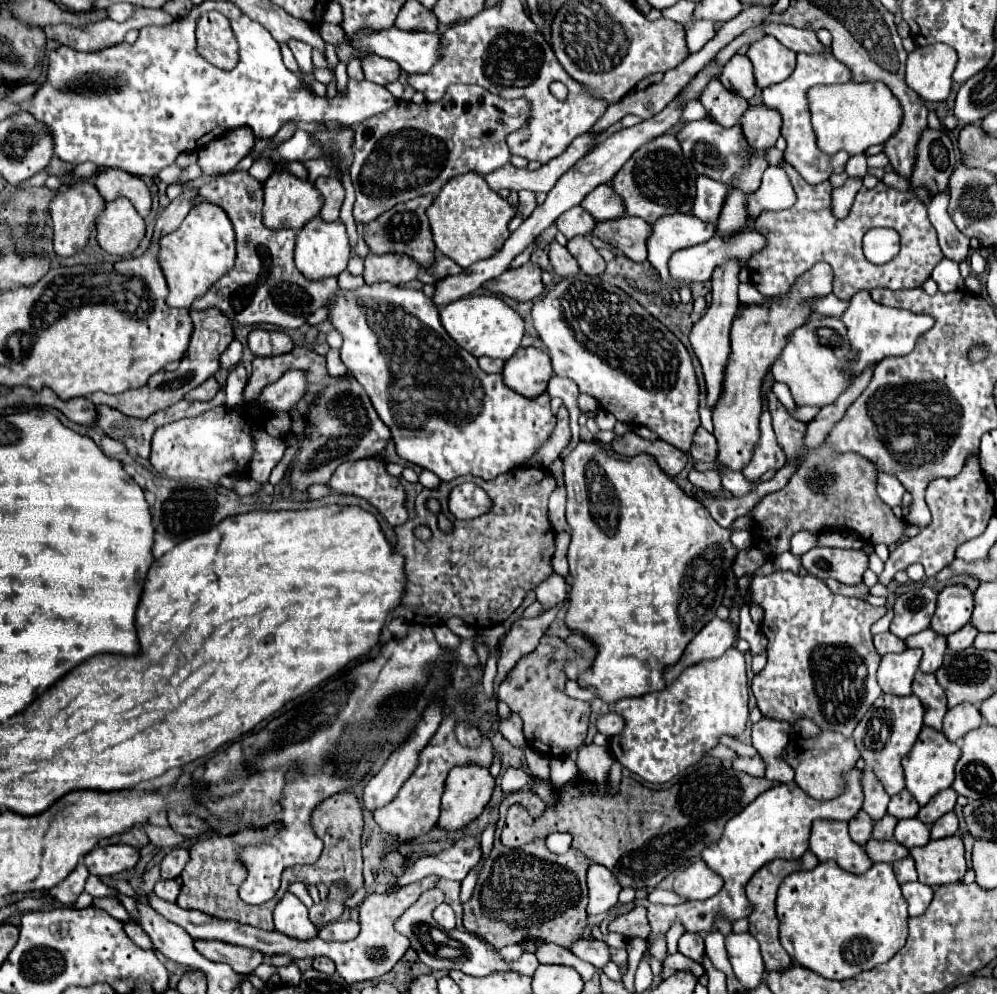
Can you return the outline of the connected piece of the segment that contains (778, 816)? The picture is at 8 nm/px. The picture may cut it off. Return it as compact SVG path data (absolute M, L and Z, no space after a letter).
M854 769L844 775L846 785L842 795L828 801L816 801L810 799L794 781L782 783L772 787L770 791L764 791L758 795L746 809L742 809L738 815L734 815L722 833L722 839L718 843L712 843L702 851L702 859L706 865L722 875L724 887L714 897L702 901L702 903L684 903L678 907L672 905L654 905L646 897L634 899L634 905L644 905L648 911L648 921L652 927L652 937L658 933L666 933L670 929L670 923L674 919L680 919L686 927L686 931L714 931L714 911L724 911L724 915L730 921L738 921L742 917L748 917L752 913L752 905L744 893L744 887L748 879L768 861L772 859L798 859L808 849L808 837L810 837L810 825L814 819L838 819L838 821L850 821L860 809L862 809L862 775L864 771Z

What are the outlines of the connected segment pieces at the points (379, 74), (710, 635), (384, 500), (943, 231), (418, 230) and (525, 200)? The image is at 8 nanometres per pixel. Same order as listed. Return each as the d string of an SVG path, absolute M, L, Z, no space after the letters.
M366 55L362 59L362 69L368 81L378 83L378 85L388 85L400 77L400 67L394 61L376 57L376 55Z
M714 617L694 639L692 643L686 647L684 655L680 657L676 671L672 671L672 667L668 667L664 671L664 679L666 683L672 683L682 669L702 661L702 659L716 659L720 657L724 651L728 651L734 643L736 643L736 635L738 629L736 625L732 625L730 621L722 621L718 617Z
M368 457L368 459L358 459L358 461L346 461L342 463L334 475L328 481L328 487L334 493L340 495L354 495L360 499L366 499L370 505L374 505L382 517L392 525L398 527L408 521L408 511L406 511L406 491L400 485L398 477L388 475L386 471L386 461L380 457Z
M940 193L940 197L936 197L934 201L928 203L928 215L930 221L938 233L940 239L940 247L946 259L952 259L956 263L966 261L970 255L970 239L966 235L962 235L958 231L958 227L952 223L946 207L948 207L948 199L950 193Z
M426 195L426 197L416 197L408 203L398 203L398 207L392 207L390 211L386 211L378 219L374 219L374 223L366 225L364 227L364 239L370 247L370 253L376 253L376 255L404 253L404 255L412 257L414 261L418 261L420 265L430 267L434 263L436 245L432 241L432 233L428 227L426 209L430 207L432 201L434 201L434 195Z
M520 191L518 195L520 195L520 205L518 205L516 217L510 221L510 229L512 229L512 231L516 231L516 229L522 225L522 221L528 219L530 213L536 209L536 197L534 197L534 193L530 193L530 191Z

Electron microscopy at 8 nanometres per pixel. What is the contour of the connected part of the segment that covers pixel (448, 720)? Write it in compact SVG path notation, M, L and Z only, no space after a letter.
M454 713L446 715L436 731L436 735L432 737L432 741L426 745L426 749L420 753L420 767L414 771L414 775L400 787L398 795L390 801L390 805L380 807L378 811L374 811L374 821L380 825L380 829L384 833L396 835L400 841L410 841L410 839L418 839L422 835L426 835L440 817L440 797L444 793L444 781L448 777L448 771L456 765L466 765L466 763L478 763L480 767L490 767L490 739L488 739L488 731L494 727L494 723L498 723L498 733L502 733L512 745L525 749L527 741L522 735L522 719L518 713L512 713L508 719L502 719L498 715L484 715L480 719L480 731L482 731L482 743L476 749L470 747L462 747L454 735Z

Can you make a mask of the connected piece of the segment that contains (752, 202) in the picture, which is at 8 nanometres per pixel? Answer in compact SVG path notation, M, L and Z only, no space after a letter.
M770 165L763 173L759 189L746 199L748 219L756 219L762 211L788 209L795 202L796 194L785 171Z

